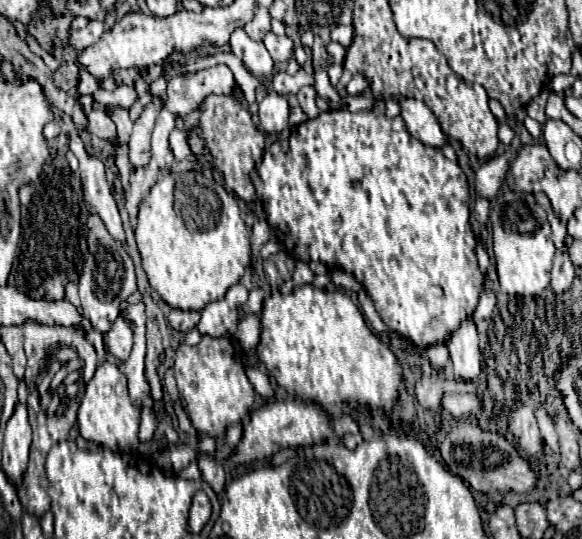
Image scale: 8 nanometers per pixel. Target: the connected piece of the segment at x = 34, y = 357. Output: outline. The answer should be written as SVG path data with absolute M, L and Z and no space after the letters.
M26 320L20 328L24 332L24 350L26 350L26 358L28 358L28 366L26 366L28 420L30 420L34 438L32 438L32 446L30 446L28 470L24 474L22 488L18 488L18 498L20 498L20 502L22 502L22 506L26 508L28 514L42 516L50 508L50 500L48 500L48 494L46 494L48 480L46 480L46 474L44 474L44 458L46 458L48 450L52 448L52 444L56 444L56 442L68 437L68 432L70 432L72 424L77 420L77 411L80 404L78 392L82 392L82 388L94 376L96 371L96 350L86 340L86 336L80 330L76 330L76 328L48 326L48 324L38 324L34 320Z

